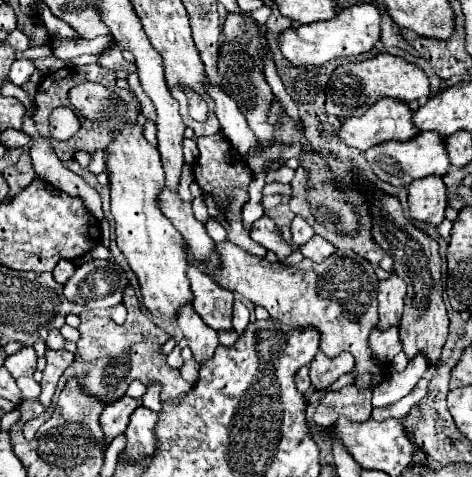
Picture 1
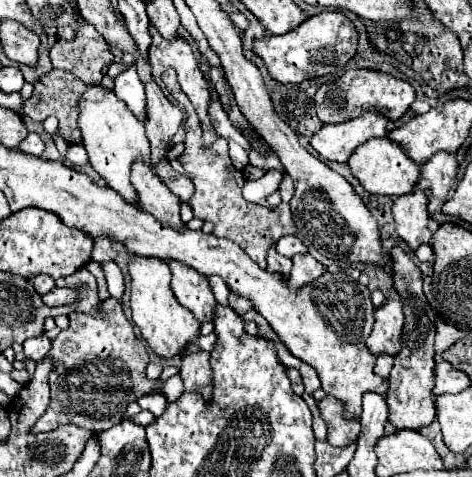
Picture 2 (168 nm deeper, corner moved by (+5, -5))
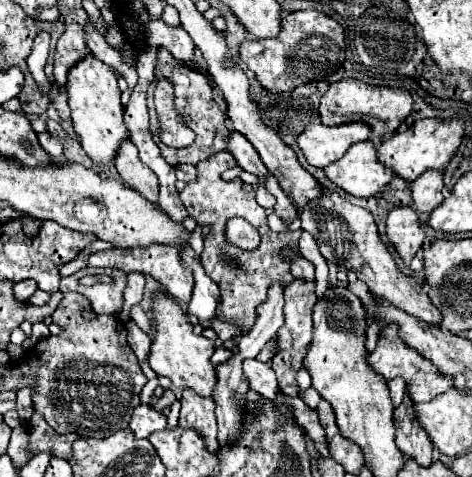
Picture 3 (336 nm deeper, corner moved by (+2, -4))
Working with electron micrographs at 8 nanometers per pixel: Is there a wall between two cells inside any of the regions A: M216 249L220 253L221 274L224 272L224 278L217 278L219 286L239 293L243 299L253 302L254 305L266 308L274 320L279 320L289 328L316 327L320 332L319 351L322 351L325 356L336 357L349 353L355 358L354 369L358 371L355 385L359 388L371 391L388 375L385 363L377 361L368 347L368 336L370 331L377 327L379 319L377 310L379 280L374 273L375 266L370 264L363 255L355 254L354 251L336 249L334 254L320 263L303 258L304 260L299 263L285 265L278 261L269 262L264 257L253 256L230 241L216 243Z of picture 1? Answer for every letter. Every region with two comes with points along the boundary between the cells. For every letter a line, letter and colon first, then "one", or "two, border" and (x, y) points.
A: one

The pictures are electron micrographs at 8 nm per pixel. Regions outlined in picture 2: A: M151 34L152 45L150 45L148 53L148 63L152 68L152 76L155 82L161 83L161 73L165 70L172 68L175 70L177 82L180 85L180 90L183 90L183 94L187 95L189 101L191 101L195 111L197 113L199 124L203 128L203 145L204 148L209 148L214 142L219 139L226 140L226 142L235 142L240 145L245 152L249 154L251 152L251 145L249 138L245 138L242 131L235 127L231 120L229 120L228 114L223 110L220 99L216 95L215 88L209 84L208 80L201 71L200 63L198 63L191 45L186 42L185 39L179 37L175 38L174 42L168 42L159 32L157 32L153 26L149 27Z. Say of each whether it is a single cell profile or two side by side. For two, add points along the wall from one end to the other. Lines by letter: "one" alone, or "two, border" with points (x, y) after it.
A: two, border (211, 85), (209, 87), (211, 99), (208, 117), (211, 126), (219, 138)

